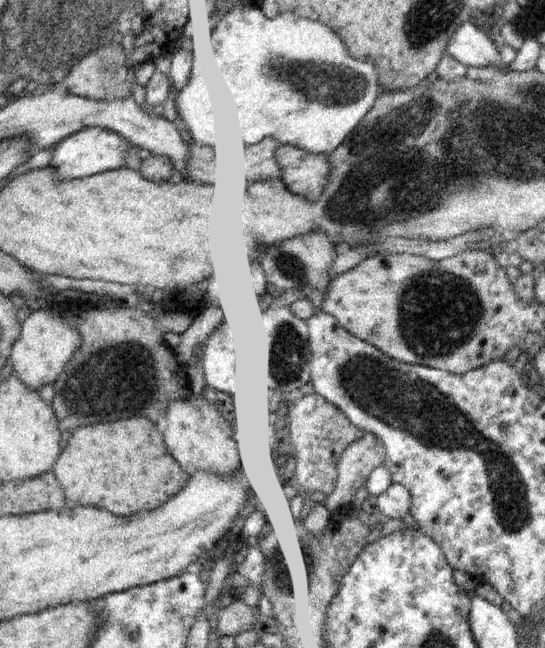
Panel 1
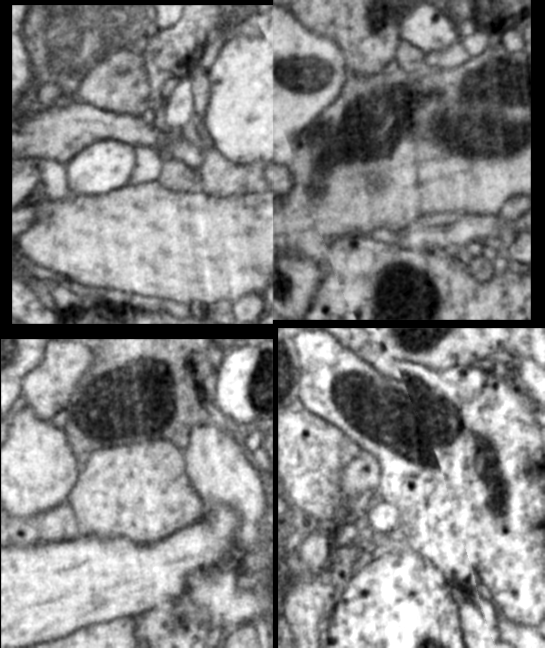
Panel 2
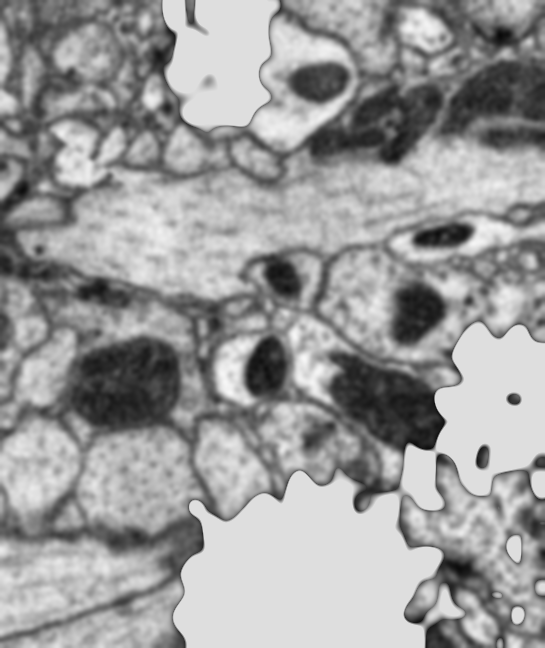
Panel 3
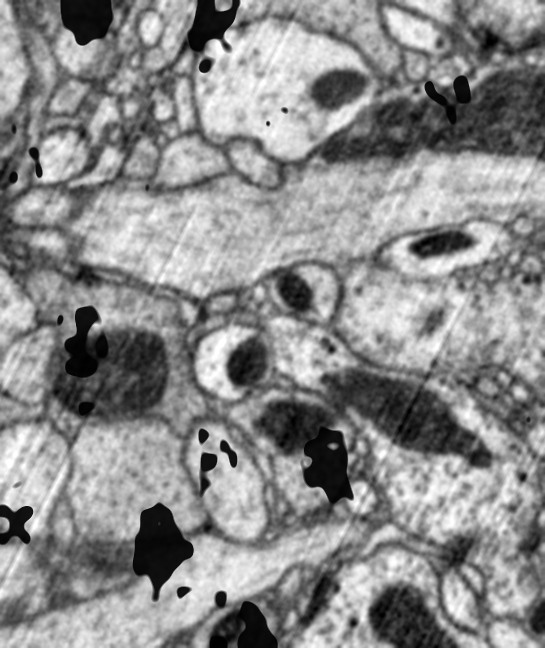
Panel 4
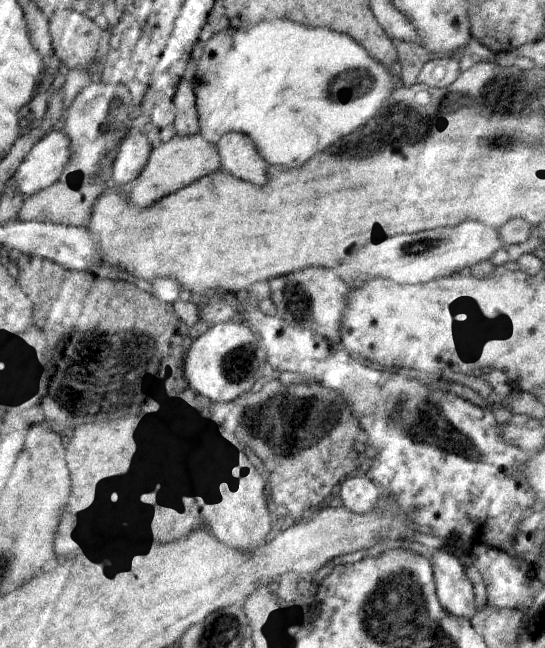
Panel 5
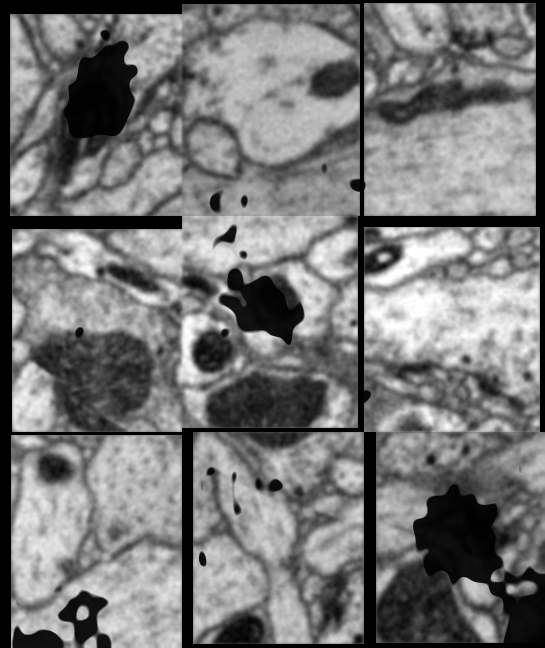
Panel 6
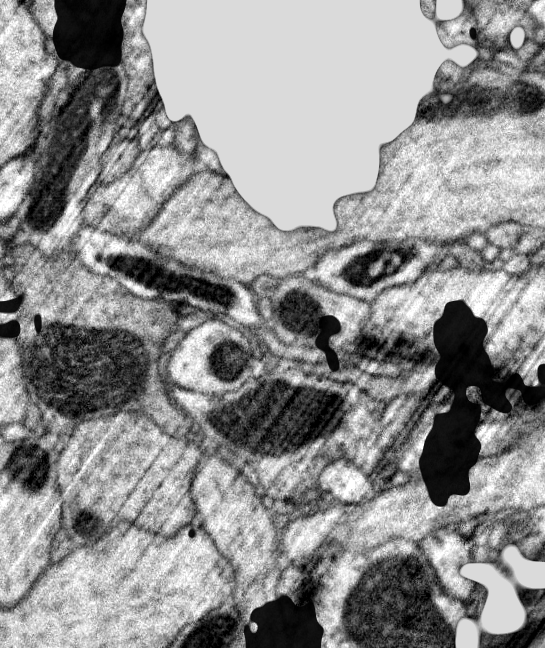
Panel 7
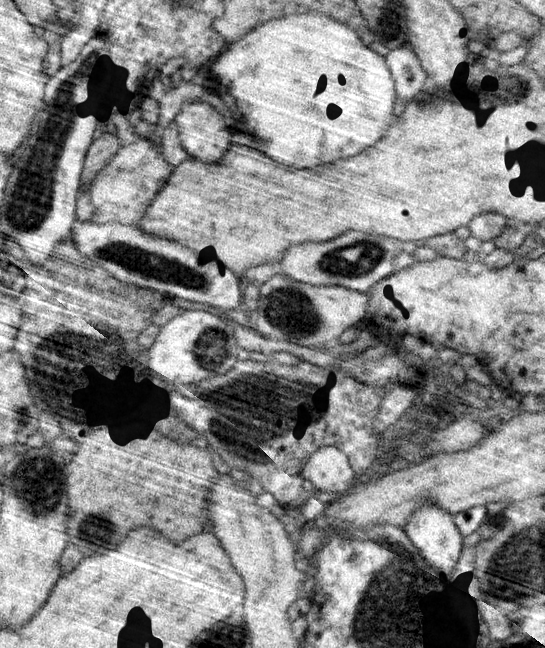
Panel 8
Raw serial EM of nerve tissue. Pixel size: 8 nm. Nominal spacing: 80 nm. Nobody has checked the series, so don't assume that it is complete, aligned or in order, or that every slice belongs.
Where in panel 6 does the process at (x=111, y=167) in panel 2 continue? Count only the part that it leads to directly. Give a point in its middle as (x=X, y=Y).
(x=19, y=183)

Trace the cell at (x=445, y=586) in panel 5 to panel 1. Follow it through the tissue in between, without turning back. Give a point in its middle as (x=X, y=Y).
(x=496, y=634)

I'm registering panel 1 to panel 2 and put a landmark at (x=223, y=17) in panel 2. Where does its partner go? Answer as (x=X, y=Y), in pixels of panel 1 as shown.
(x=217, y=0)

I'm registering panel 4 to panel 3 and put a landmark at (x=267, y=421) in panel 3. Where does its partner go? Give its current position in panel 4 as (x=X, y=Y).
(x=258, y=413)

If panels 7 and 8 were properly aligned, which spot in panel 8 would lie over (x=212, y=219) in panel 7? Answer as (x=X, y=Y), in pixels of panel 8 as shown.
(x=199, y=210)

